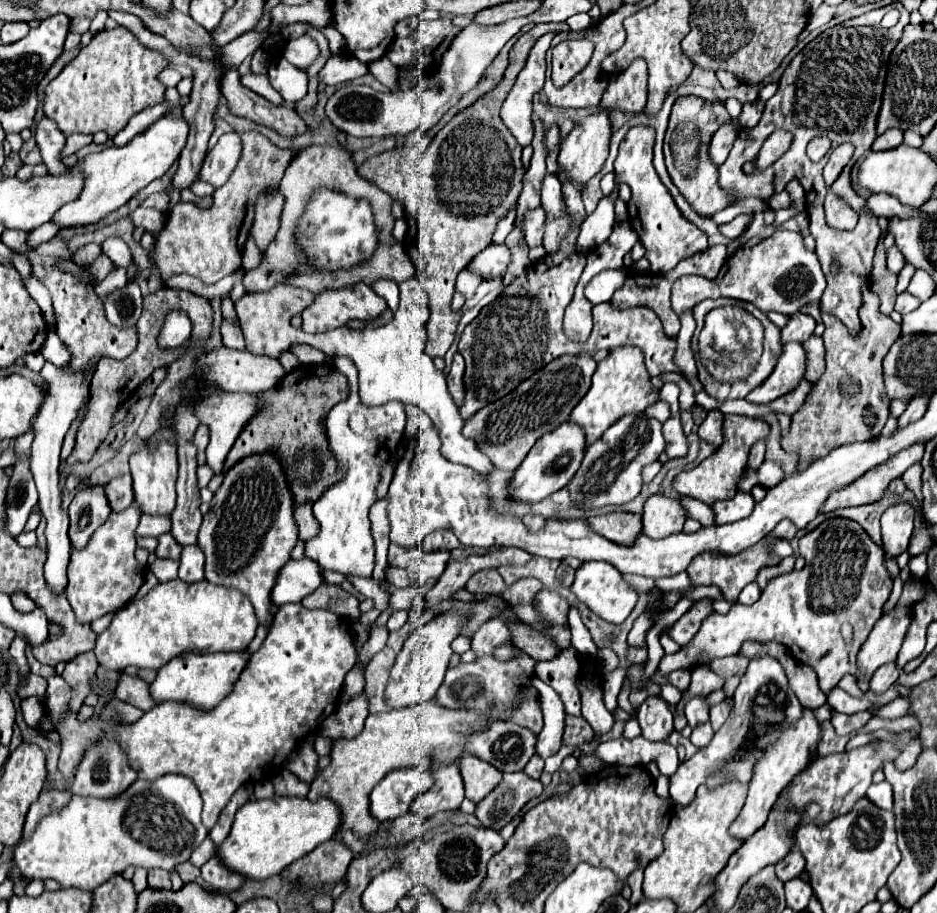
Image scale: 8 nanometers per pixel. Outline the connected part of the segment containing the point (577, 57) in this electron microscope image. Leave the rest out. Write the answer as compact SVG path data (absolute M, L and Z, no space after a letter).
M568 39L558 43L552 50L552 81L556 87L562 87L590 61L594 51L592 41Z

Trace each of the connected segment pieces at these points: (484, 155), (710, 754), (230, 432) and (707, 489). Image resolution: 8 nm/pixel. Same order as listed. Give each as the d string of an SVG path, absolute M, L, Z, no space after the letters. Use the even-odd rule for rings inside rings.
M540 23L534 25L530 29L530 33L522 35L516 45L510 51L510 65L506 69L504 79L498 83L498 87L494 87L494 91L486 93L484 97L480 97L474 105L462 109L458 115L454 115L430 141L428 149L418 155L416 161L408 161L406 155L406 147L396 147L392 151L384 151L380 155L370 157L366 163L360 165L358 173L376 183L378 187L382 187L382 191L390 193L398 203L402 203L406 217L412 221L412 225L416 225L416 235L414 241L406 241L406 245L410 245L410 257L416 265L416 279L420 281L420 285L424 287L424 291L430 297L430 323L428 323L428 355L430 357L444 357L444 353L450 349L452 341L454 341L454 331L456 325L460 321L460 311L454 313L450 309L452 297L454 297L454 285L456 285L456 277L458 273L470 263L470 259L482 251L484 247L488 247L492 243L492 235L496 231L496 225L502 217L506 217L506 213L516 205L518 195L522 193L522 179L524 179L524 165L522 165L522 147L518 145L518 141L514 139L514 135L508 131L508 127L504 125L502 117L500 117L500 107L510 91L510 87L514 85L514 79L518 75L518 71L524 67L526 57L532 49L532 45L536 43L536 39L548 31L562 31L562 23Z
M752 659L746 675L734 693L734 707L726 723L716 731L708 747L698 749L686 759L678 771L670 777L670 797L678 805L688 805L696 789L706 785L708 789L720 787L722 783L740 781L748 785L752 781L754 765L764 757L766 749L778 741L778 737L802 717L804 707L788 687L786 673L776 659Z
M220 393L220 395L210 395L194 405L194 415L200 419L202 425L210 429L210 443L206 447L206 463L214 469L214 473L222 473L226 455L230 447L234 445L234 439L238 437L238 431L246 425L246 419L254 415L258 407L258 395L254 393Z
M735 414L725 415L724 443L722 443L722 447L718 447L708 459L704 459L694 469L678 473L674 477L674 481L672 481L672 487L680 495L688 495L688 497L700 499L700 501L704 501L708 505L714 505L720 499L732 499L738 493L740 477L746 471L750 447L756 441L766 441L768 433L770 433L770 425L766 421L762 421L762 419L752 419L752 417Z

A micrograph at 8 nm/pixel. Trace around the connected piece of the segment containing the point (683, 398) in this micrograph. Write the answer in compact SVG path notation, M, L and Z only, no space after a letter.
M674 372L663 373L660 375L663 382L674 382L680 387L680 408L681 410L689 410L696 403L693 387L682 377L682 375Z

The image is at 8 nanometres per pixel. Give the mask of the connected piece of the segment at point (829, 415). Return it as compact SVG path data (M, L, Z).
M870 289L864 293L860 317L862 331L858 337L852 337L838 319L822 313L826 325L822 335L826 347L826 371L822 379L814 383L814 391L806 397L802 411L792 417L790 433L782 437L784 451L798 455L798 471L804 471L812 461L826 457L832 449L840 447L840 443L878 437L888 419L890 399L884 389L882 361L892 343L900 337L900 325L878 311L878 297Z

